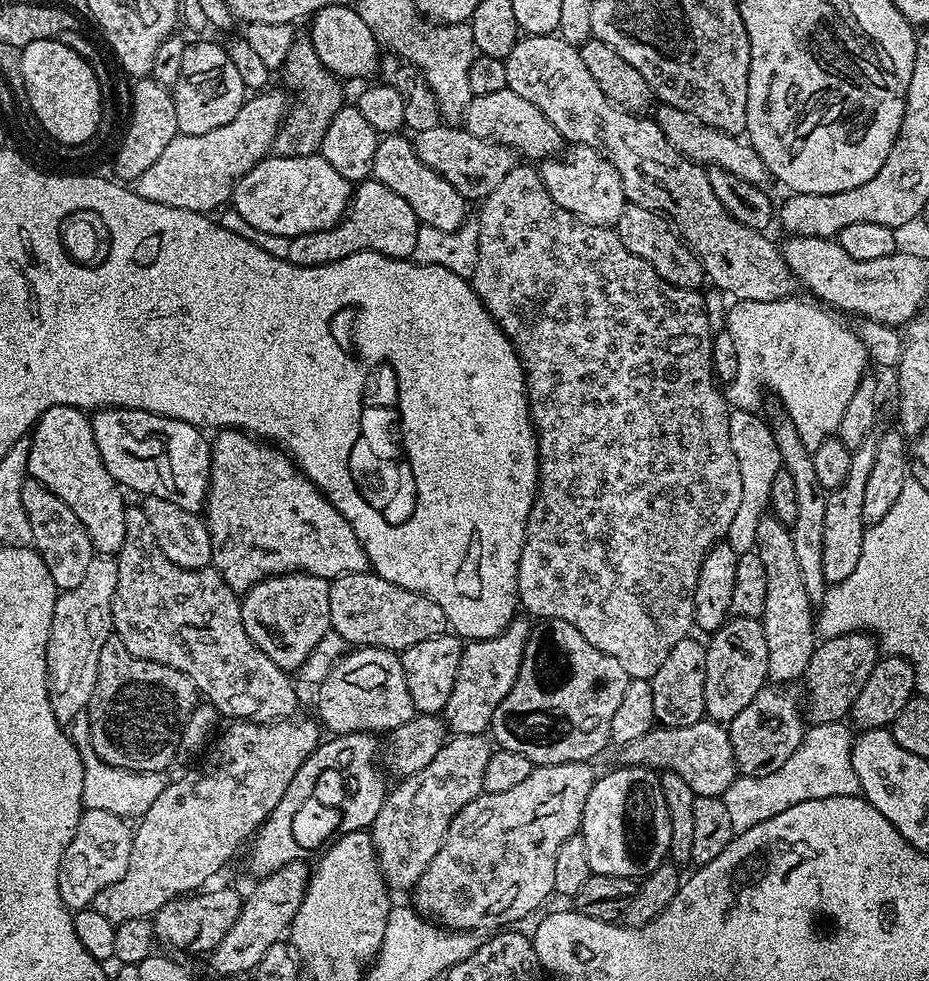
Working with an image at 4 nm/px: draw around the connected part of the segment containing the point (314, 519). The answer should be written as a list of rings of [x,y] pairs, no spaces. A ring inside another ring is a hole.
[[[220,430],[215,436],[210,444],[212,465],[206,501],[206,523],[212,539],[211,567],[222,574],[236,593],[246,593],[266,577],[287,572],[314,574],[331,582],[347,572],[369,571],[366,550],[350,522],[338,514],[324,493],[293,463],[287,451],[239,430]]]

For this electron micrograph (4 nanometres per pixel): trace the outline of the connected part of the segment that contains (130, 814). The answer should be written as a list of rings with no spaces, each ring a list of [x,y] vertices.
[[[87,711],[78,714],[66,731],[72,737],[74,746],[78,746],[78,754],[82,754],[83,788],[82,798],[85,808],[107,810],[112,814],[123,816],[124,819],[134,820],[153,811],[157,805],[159,794],[162,794],[170,779],[167,771],[163,772],[134,772],[128,768],[110,766],[94,754],[94,742],[90,738],[90,718]]]

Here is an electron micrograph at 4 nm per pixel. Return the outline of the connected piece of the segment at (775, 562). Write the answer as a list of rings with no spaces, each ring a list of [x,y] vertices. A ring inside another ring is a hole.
[[[765,514],[758,522],[756,539],[762,566],[766,566],[766,606],[762,623],[766,634],[768,678],[772,682],[799,681],[818,643],[814,631],[814,601],[806,594],[802,570],[798,570],[791,527],[775,514]]]

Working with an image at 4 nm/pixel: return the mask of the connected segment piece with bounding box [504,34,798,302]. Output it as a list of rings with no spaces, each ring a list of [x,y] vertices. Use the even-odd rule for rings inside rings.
[[[559,34],[550,36],[521,35],[516,41],[514,50],[504,59],[506,66],[507,88],[514,94],[526,98],[546,118],[550,118],[554,130],[563,136],[569,145],[581,144],[598,150],[618,170],[624,183],[624,198],[628,204],[637,204],[648,208],[651,212],[663,214],[674,225],[680,234],[680,239],[692,249],[704,268],[705,277],[716,288],[732,295],[733,301],[753,300],[754,302],[770,302],[771,300],[786,300],[798,288],[796,276],[786,266],[784,254],[779,243],[764,237],[765,233],[758,228],[751,228],[735,220],[718,202],[718,194],[714,194],[714,186],[710,186],[710,178],[705,165],[695,164],[687,160],[682,153],[674,150],[660,129],[655,119],[640,120],[639,115],[629,114],[623,108],[617,108],[598,90],[598,82],[590,75],[590,70],[582,62],[582,54],[577,45],[566,42]]]

